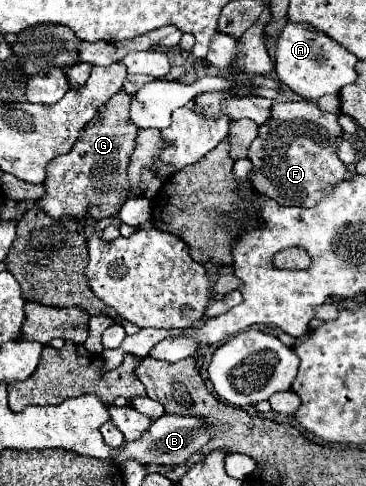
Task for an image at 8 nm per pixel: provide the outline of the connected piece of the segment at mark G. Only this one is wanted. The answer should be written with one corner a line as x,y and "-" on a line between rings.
119,91
99,111
99,119
93,119
87,127
83,127
75,147
53,159
47,167
47,195
39,199
39,207
47,211
51,217
63,217
71,215
75,219
103,219
115,215
123,205
123,187
127,187
127,159
129,153
135,149
135,135
137,127
131,125
129,119
129,107
131,107
131,95
125,91

